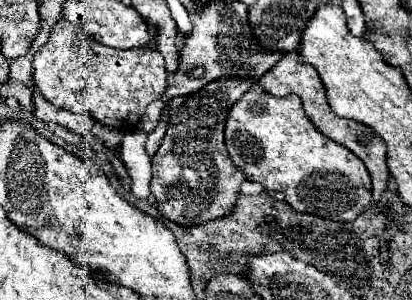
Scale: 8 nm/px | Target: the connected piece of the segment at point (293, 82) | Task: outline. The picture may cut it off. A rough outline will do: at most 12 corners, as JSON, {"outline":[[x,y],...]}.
{"outline":[[285,53],[261,87],[295,93],[329,139],[371,173],[375,201],[387,189],[385,143],[359,121],[337,117],[317,71]]}

